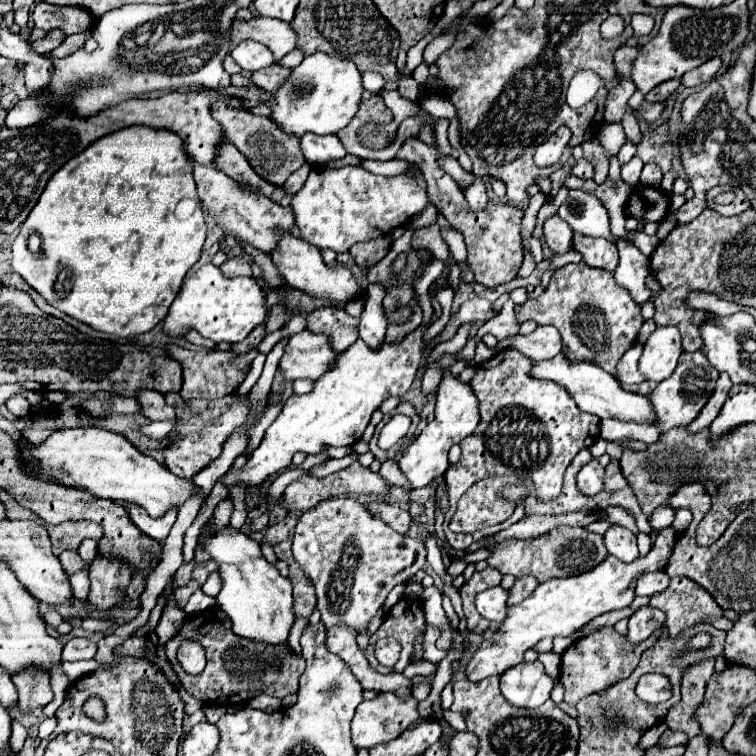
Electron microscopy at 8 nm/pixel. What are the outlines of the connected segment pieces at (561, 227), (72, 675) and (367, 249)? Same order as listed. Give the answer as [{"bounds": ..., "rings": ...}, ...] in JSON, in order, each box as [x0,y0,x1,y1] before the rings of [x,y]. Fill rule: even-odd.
[{"bounds":[543,214,573,254],"rings":[[[553,214],[551,218],[545,220],[543,224],[543,240],[545,244],[557,252],[557,254],[565,254],[571,250],[571,240],[573,240],[573,230],[569,230],[569,224],[565,220],[561,220],[557,214]]]},{"bounds":[65,658,109,682],"rings":[[[95,658],[75,662],[65,661],[65,674],[67,674],[70,682],[74,682],[80,676],[85,675],[86,672],[93,672],[100,667],[107,669],[109,666],[107,663],[98,662]]]},{"bounds":[349,236,391,270],"rings":[[[379,236],[379,238],[369,240],[369,242],[353,244],[349,254],[355,258],[355,264],[363,270],[363,268],[375,266],[389,252],[389,246],[391,246],[389,240],[385,236]]]}]

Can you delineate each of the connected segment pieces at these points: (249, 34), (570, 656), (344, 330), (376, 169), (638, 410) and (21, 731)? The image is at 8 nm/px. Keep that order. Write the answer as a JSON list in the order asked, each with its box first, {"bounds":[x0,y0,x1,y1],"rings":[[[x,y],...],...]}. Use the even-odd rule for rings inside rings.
[{"bounds":[229,16,295,60],"rings":[[[253,16],[251,20],[233,18],[229,52],[243,40],[255,40],[265,44],[273,52],[275,60],[283,58],[287,52],[295,48],[295,34],[291,26],[287,22],[275,18],[263,18],[263,16]]]},{"bounds":[559,627,661,706],"rings":[[[602,627],[597,632],[577,640],[575,644],[571,644],[565,654],[561,656],[561,674],[559,674],[559,682],[565,686],[565,702],[569,706],[577,706],[577,702],[589,694],[595,694],[595,692],[601,692],[609,686],[613,686],[615,682],[627,678],[641,654],[645,652],[645,648],[653,646],[653,642],[657,642],[657,638],[661,636],[661,630],[657,630],[655,634],[651,634],[645,642],[641,644],[631,644],[625,636],[617,634],[617,631],[613,627]]]},{"bounds":[307,306,359,352],"rings":[[[337,306],[319,308],[307,316],[307,330],[329,334],[337,352],[343,352],[345,346],[351,346],[359,338],[357,326],[359,318],[349,316],[343,308]]]},{"bounds":[363,158,411,176],"rings":[[[395,158],[391,162],[363,162],[363,168],[381,176],[399,176],[399,174],[407,174],[411,170],[411,164],[407,164],[407,160]]]},{"bounds":[529,354,653,426],"rings":[[[557,354],[555,358],[535,362],[529,374],[537,380],[551,380],[551,382],[563,386],[583,412],[597,414],[599,418],[621,418],[621,420],[637,422],[637,424],[643,424],[643,426],[653,424],[653,408],[649,406],[649,398],[641,396],[641,394],[625,392],[619,386],[619,382],[611,374],[601,370],[597,364],[573,362],[565,354]]]},{"bounds":[10,720,27,754],"rings":[[[12,720],[12,733],[10,738],[11,749],[18,754],[27,738],[26,728],[18,721]]]}]

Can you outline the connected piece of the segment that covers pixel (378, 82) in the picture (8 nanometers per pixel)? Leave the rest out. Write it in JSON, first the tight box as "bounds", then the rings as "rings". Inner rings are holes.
{"bounds":[361,72,385,94],"rings":[[[361,72],[361,80],[363,80],[363,88],[373,94],[377,94],[385,86],[385,80],[377,72]]]}

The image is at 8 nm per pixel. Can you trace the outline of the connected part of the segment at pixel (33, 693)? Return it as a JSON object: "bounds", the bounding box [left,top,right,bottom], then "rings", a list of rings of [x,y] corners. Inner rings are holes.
{"bounds":[11,666,53,712],"rings":[[[29,666],[25,670],[11,674],[11,680],[17,686],[21,712],[43,708],[53,700],[53,692],[49,686],[49,674],[37,666]]]}

